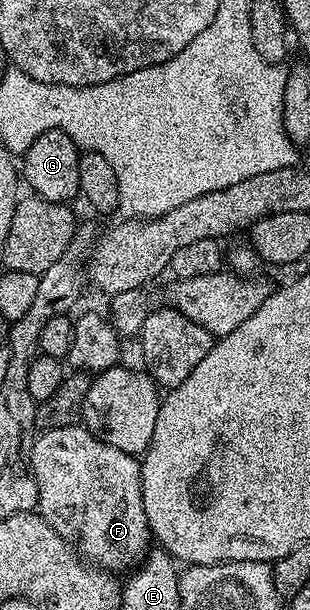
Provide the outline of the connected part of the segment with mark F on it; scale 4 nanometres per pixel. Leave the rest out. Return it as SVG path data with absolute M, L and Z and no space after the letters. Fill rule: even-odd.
M78 424L42 430L31 442L29 464L37 483L39 516L61 535L61 539L77 546L78 552L90 564L108 571L130 570L147 556L153 538L145 517L138 456L109 447L109 443L98 441L88 429Z

